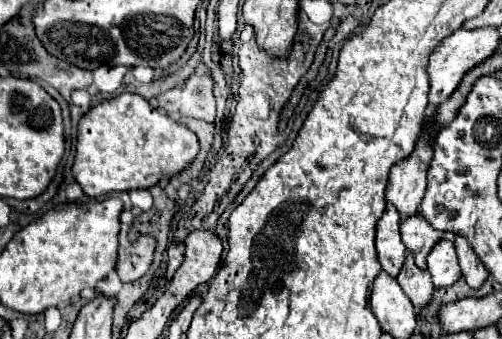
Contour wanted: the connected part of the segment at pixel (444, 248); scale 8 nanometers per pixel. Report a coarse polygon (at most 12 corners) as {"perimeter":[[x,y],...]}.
{"perimeter":[[444,237],[428,255],[436,287],[462,277],[454,241]]}

